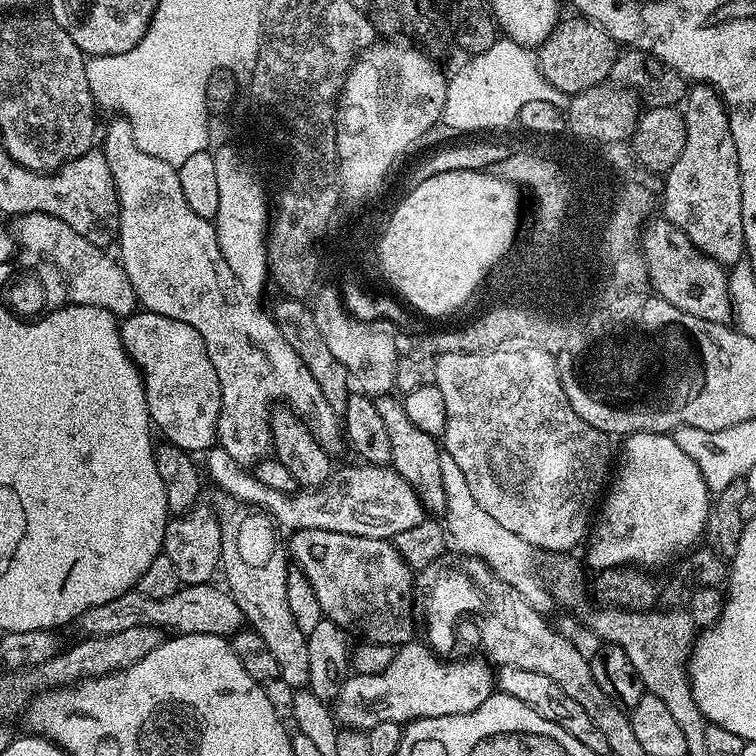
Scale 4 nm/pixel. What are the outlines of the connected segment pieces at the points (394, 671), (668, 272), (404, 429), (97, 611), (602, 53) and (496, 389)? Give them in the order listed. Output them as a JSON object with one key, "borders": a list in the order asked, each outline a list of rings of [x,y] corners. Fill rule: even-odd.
{"borders":[[[[411,640],[401,645],[382,673],[353,673],[345,680],[334,701],[335,721],[347,728],[368,731],[380,722],[409,724],[424,717],[472,713],[495,691],[495,673],[485,659],[446,662],[425,643]]],[[[663,218],[649,219],[642,228],[642,251],[651,291],[666,302],[676,304],[678,310],[694,314],[706,322],[728,324],[733,319],[732,299],[728,293],[728,276],[725,269],[698,251],[678,226]]],[[[395,395],[379,397],[375,401],[375,406],[378,410],[378,418],[382,418],[382,422],[386,426],[386,434],[390,434],[391,467],[395,468],[402,478],[406,478],[406,482],[410,482],[414,494],[424,506],[425,513],[443,513],[447,502],[439,465],[442,448],[437,437],[426,434],[424,430],[418,430],[418,426],[414,426],[414,422],[410,422],[403,403]]],[[[215,583],[189,584],[182,586],[170,598],[146,598],[138,590],[133,590],[114,598],[114,602],[102,602],[102,606],[94,606],[86,610],[74,621],[85,637],[109,636],[122,634],[122,630],[131,630],[136,626],[150,626],[167,630],[172,634],[193,632],[194,634],[214,634],[231,638],[235,632],[245,627],[246,621],[242,610],[238,610],[238,602],[234,602],[232,593],[227,587],[215,588]]],[[[572,14],[569,20],[561,19],[538,48],[540,73],[546,82],[569,94],[605,83],[611,77],[612,64],[617,55],[618,45],[610,33],[579,14]]],[[[505,346],[489,352],[442,353],[435,357],[435,362],[436,378],[434,383],[438,386],[438,390],[442,390],[442,399],[446,402],[446,426],[442,437],[442,448],[443,451],[450,454],[451,458],[454,458],[455,462],[458,462],[458,467],[462,470],[463,477],[466,478],[475,501],[499,525],[506,526],[507,530],[518,534],[520,538],[525,539],[541,553],[543,553],[542,551],[568,552],[571,548],[578,547],[579,544],[581,547],[589,535],[590,525],[594,520],[594,509],[605,491],[606,481],[610,476],[610,465],[614,460],[614,448],[612,452],[613,441],[608,433],[599,432],[594,426],[582,422],[582,418],[578,418],[578,414],[574,414],[560,381],[561,369],[556,368],[557,357],[535,346]]]]}

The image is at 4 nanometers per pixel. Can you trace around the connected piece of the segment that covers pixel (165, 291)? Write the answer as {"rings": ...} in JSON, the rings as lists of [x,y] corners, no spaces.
{"rings":[[[123,118],[113,120],[116,121],[105,132],[103,129],[102,151],[106,166],[110,166],[110,178],[114,178],[116,197],[120,203],[118,259],[134,286],[141,309],[186,322],[186,326],[194,326],[194,330],[202,334],[210,362],[214,362],[214,370],[218,370],[218,386],[222,394],[216,427],[219,447],[224,448],[226,454],[230,454],[230,458],[239,464],[255,466],[260,463],[273,451],[270,418],[274,406],[286,402],[287,407],[308,424],[322,447],[329,454],[336,454],[340,444],[342,448],[342,420],[337,409],[326,402],[322,390],[318,390],[318,382],[314,382],[314,374],[310,374],[302,358],[294,354],[294,346],[282,338],[282,330],[278,330],[276,321],[265,309],[263,312],[256,305],[259,303],[250,294],[246,294],[238,278],[234,278],[234,270],[230,270],[226,258],[222,258],[222,250],[216,241],[215,223],[198,218],[198,214],[190,210],[182,195],[182,182],[178,182],[176,173],[177,165],[162,162],[162,158],[154,158],[154,154],[146,154],[146,150],[138,150],[138,142],[134,142],[128,121]]]}

